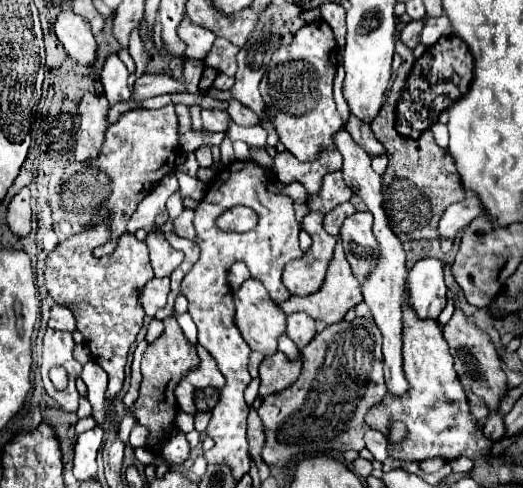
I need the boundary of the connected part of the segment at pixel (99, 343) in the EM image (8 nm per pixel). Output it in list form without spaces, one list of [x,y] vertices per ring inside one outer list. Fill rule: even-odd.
[[[97,224],[61,242],[45,260],[45,288],[57,304],[73,310],[77,330],[83,334],[93,360],[109,374],[107,398],[113,398],[123,388],[127,354],[143,326],[145,310],[139,296],[143,286],[153,278],[153,270],[149,264],[147,244],[129,232],[119,236],[113,254],[95,258],[91,250],[107,240],[107,226]]]

